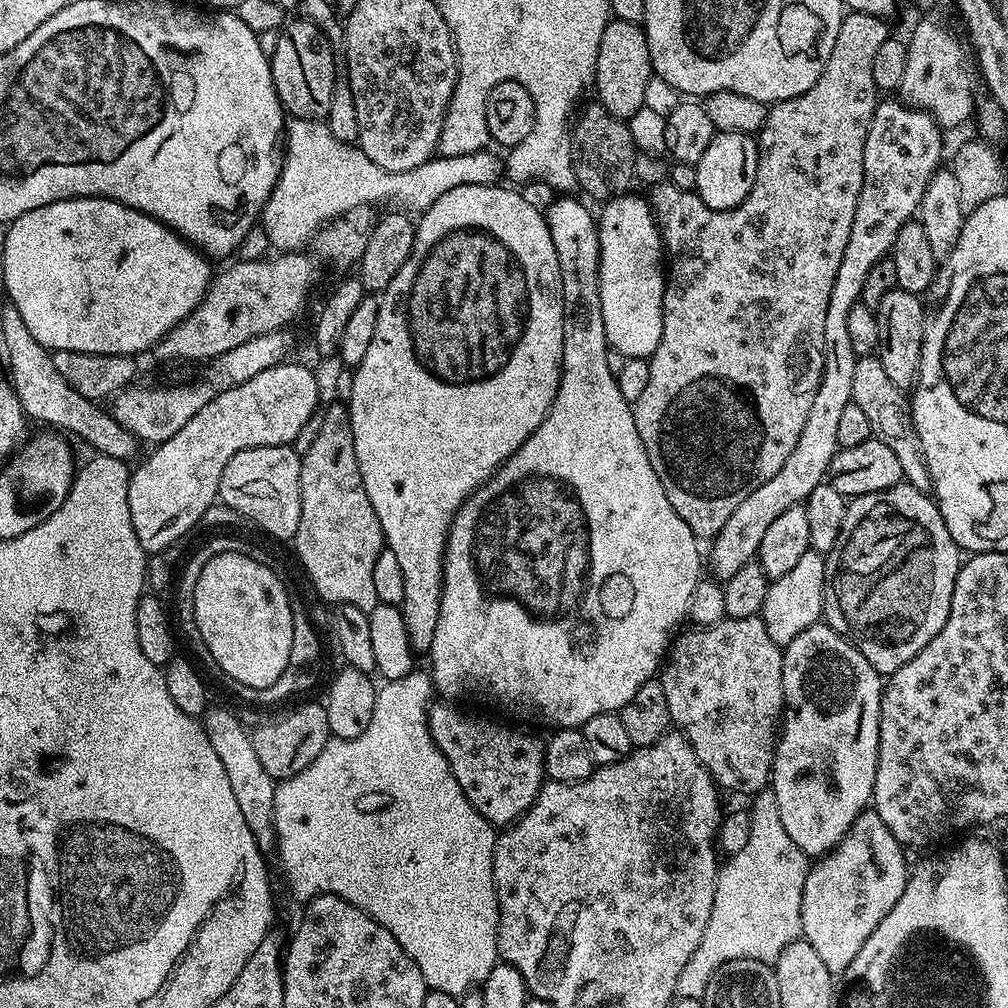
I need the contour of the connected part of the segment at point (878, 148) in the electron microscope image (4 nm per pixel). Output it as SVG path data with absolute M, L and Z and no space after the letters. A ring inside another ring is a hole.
M884 98L877 103L874 118L870 122L870 130L866 134L866 150L862 154L862 190L858 194L858 210L854 210L854 226L850 226L850 242L846 242L846 254L842 254L842 266L838 266L838 275L834 277L834 290L830 290L830 306L826 306L826 338L824 339L824 369L818 386L818 394L814 394L814 403L810 405L810 415L802 426L802 435L792 448L788 448L788 457L780 464L776 473L771 473L763 486L758 486L754 494L749 494L726 521L726 526L718 530L711 541L712 553L707 553L706 564L712 567L711 575L723 582L730 579L742 566L756 560L756 551L762 542L766 529L769 528L790 506L803 504L814 486L825 483L830 462L836 456L840 443L838 442L838 426L842 423L842 413L846 406L852 403L854 390L854 366L857 357L854 345L850 342L850 310L860 303L862 286L866 286L866 274L874 270L874 262L885 259L892 251L892 244L902 230L902 226L917 215L917 208L926 193L927 183L933 174L941 167L940 155L944 152L942 129L929 112L914 108L896 98Z

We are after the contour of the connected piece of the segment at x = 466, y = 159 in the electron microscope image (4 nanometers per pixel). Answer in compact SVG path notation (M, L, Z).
M295 118L289 119L286 124L286 143L282 148L282 163L280 166L280 177L274 186L274 190L270 194L270 198L264 203L264 211L262 213L262 229L268 236L268 243L276 250L296 250L304 244L313 239L316 233L320 231L324 225L329 224L331 220L338 216L344 216L348 212L353 212L355 208L366 208L369 206L377 206L376 204L392 204L388 206L399 206L404 210L411 210L413 208L416 214L423 214L428 207L434 202L438 202L438 198L442 194L446 194L446 190L454 190L458 186L470 186L471 184L495 184L501 177L505 175L506 164L503 159L500 160L492 153L492 150L485 150L482 152L474 152L472 154L458 154L457 156L442 156L435 155L431 160L426 161L422 166L418 166L414 170L406 170L405 172L391 172L390 170L382 170L382 166L378 166L374 162L370 162L370 158L366 158L366 154L359 146L351 144L344 144L338 138L334 138L334 134L330 134L327 123L318 120L298 120Z

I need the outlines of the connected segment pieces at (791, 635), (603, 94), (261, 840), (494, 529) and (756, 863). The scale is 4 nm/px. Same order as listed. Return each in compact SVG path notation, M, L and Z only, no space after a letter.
M808 551L782 578L771 581L766 590L766 602L762 602L760 621L766 626L766 634L778 645L786 646L810 626L821 623L824 614L824 587L826 586L826 562L821 553Z
M617 18L609 19L602 30L602 42L598 46L596 59L596 75L594 89L598 95L598 102L610 114L627 118L633 116L638 109L645 107L648 96L648 83L654 80L652 59L648 36L643 27L634 22L622 21Z
M209 707L202 717L202 727L210 742L212 752L218 754L222 770L226 770L226 782L234 790L238 810L242 810L245 825L252 832L258 850L265 854L276 852L276 786L277 781L262 767L249 729L240 725L240 720L228 708Z
M556 198L546 208L550 238L554 238L554 250L558 254L564 299L564 366L560 368L556 401L550 406L538 430L534 430L534 434L522 442L515 456L511 456L508 463L500 465L490 480L468 495L452 519L444 547L444 585L440 587L438 626L430 649L430 675L435 691L444 695L441 697L456 702L459 696L477 696L480 700L497 704L504 712L525 712L532 720L556 720L556 728L580 728L582 722L594 718L596 712L619 713L623 704L634 698L634 690L646 680L653 679L654 673L661 667L662 657L670 647L670 638L677 635L676 624L685 623L692 585L702 578L702 552L700 556L697 537L684 527L674 506L668 504L666 490L660 487L658 474L652 472L650 458L644 454L642 442L636 438L630 401L619 392L617 377L610 374L610 366L606 363L597 217L583 204L583 199L572 199L576 198Z
M757 792L753 800L756 801L748 812L749 838L742 850L729 855L725 864L723 861L719 865L714 907L710 910L710 922L706 922L706 934L702 934L698 950L694 950L690 962L678 974L676 996L679 998L703 1001L706 986L718 966L734 958L774 962L790 942L801 939L802 894L810 867L809 857L786 834L773 792Z

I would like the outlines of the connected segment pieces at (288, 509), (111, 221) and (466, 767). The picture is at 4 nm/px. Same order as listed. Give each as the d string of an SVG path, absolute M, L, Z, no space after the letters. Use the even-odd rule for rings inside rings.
M258 446L242 450L226 462L220 479L219 503L232 507L245 521L253 520L260 528L265 528L280 540L291 541L298 530L298 518L302 514L300 497L300 462L302 459L295 447Z
M79 196L73 200L59 200L50 206L38 206L38 210L30 210L7 225L4 236L4 288L8 291L7 299L22 314L26 327L42 346L58 350L74 350L86 354L122 354L139 357L139 352L155 349L156 341L167 329L172 328L182 318L191 314L204 300L208 286L212 283L214 268L211 268L209 257L183 240L173 228L167 228L160 220L147 216L145 212L134 210L130 206L107 200L101 196Z
M452 702L433 703L428 709L428 729L454 778L458 778L458 786L462 786L462 794L482 814L482 818L489 820L493 826L507 826L523 814L528 812L534 798L540 793L540 787L546 783L544 771L544 744L536 736L528 732L519 732L508 724L495 724L492 720L483 720L480 716L467 716L456 709Z

